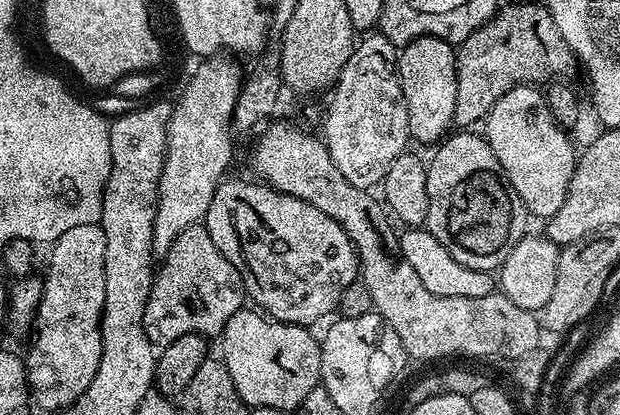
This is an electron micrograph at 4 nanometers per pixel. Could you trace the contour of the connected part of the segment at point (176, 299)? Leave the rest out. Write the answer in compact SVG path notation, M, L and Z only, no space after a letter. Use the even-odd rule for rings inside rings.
M205 225L189 226L176 236L172 248L157 267L152 292L144 308L144 332L148 332L148 340L158 348L189 334L218 336L243 306L241 272L225 258L220 248L216 248L216 244L212 244L212 236L208 236Z

